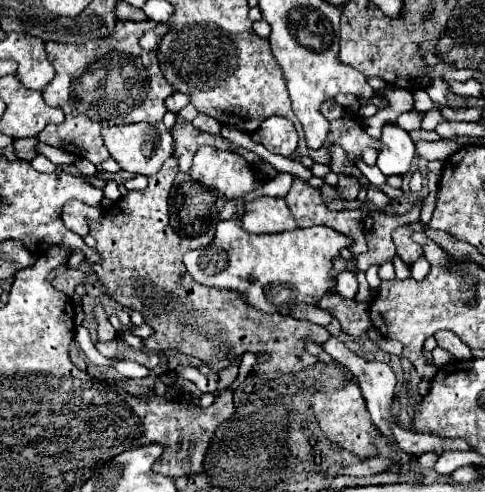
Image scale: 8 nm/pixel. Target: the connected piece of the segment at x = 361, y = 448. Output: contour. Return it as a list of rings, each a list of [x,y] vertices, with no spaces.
[[[349,381],[347,387],[333,391],[333,393],[315,393],[311,397],[311,405],[315,411],[317,423],[321,425],[327,439],[341,445],[347,451],[357,453],[359,457],[375,457],[377,455],[373,441],[379,437],[379,431],[371,423],[371,417],[369,417],[369,411],[365,407],[365,401],[361,397],[361,389],[359,389],[357,381]]]

